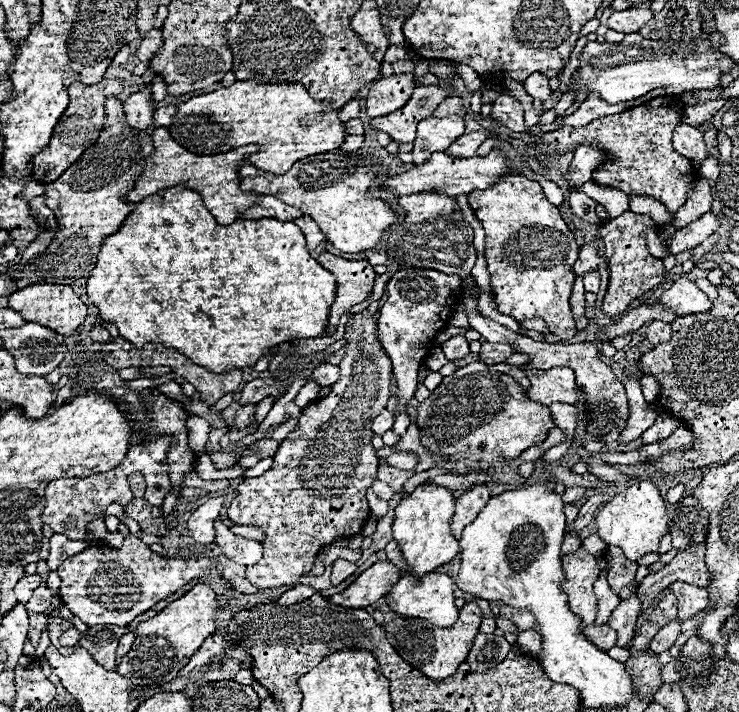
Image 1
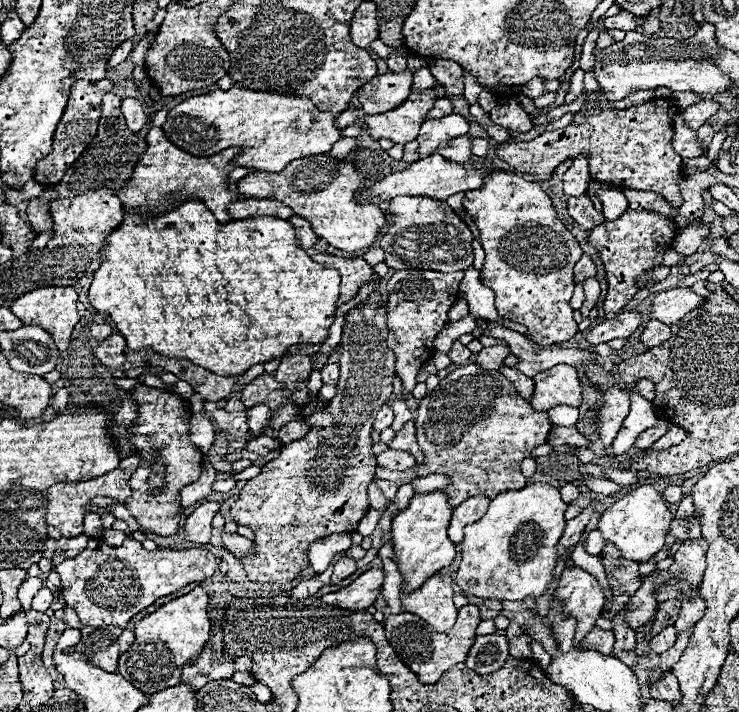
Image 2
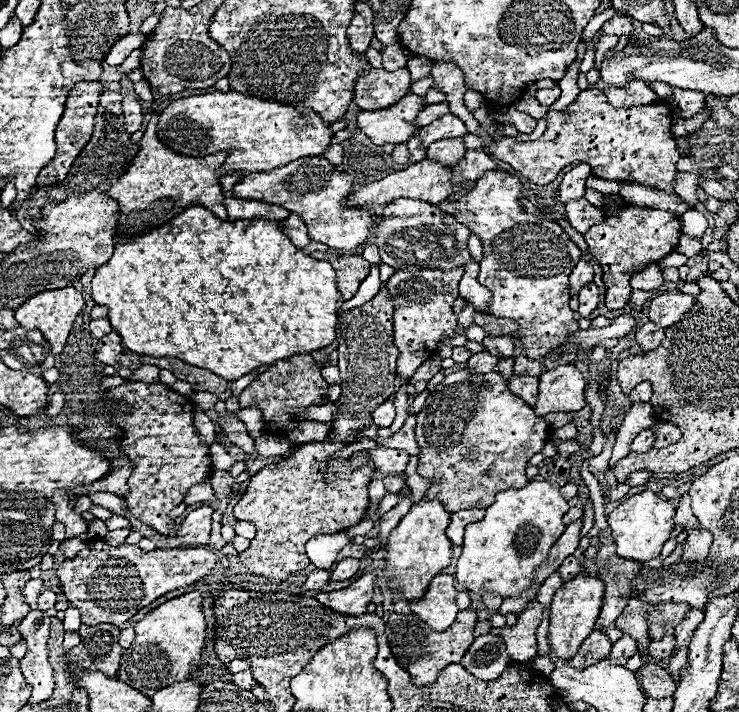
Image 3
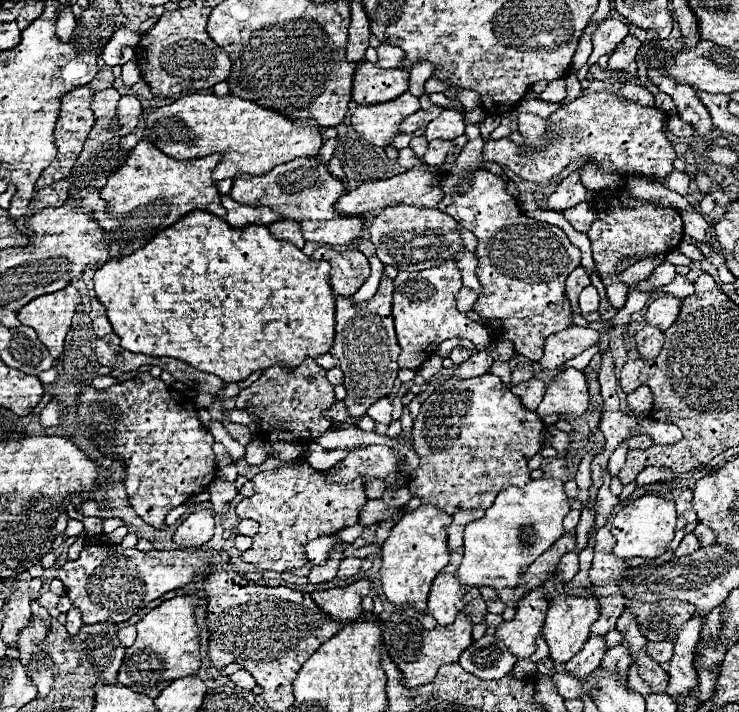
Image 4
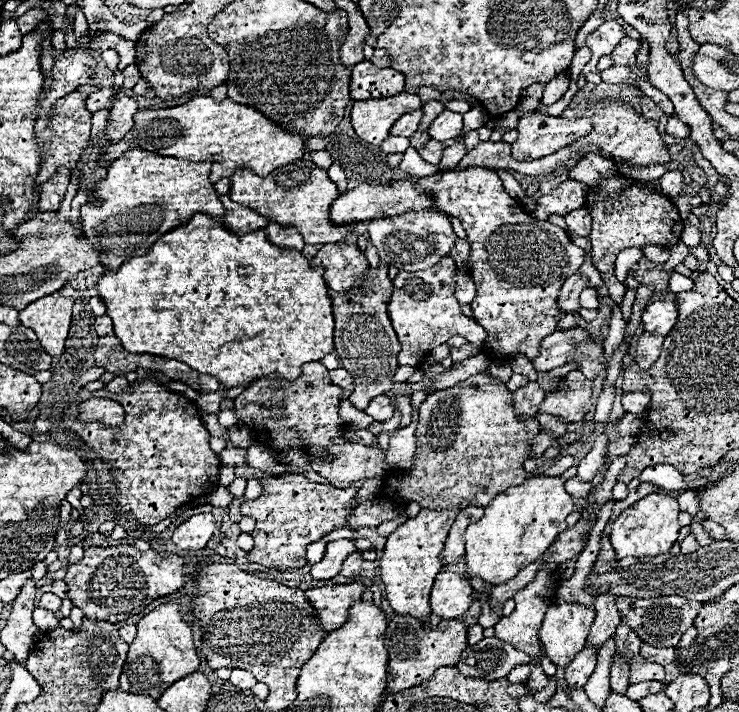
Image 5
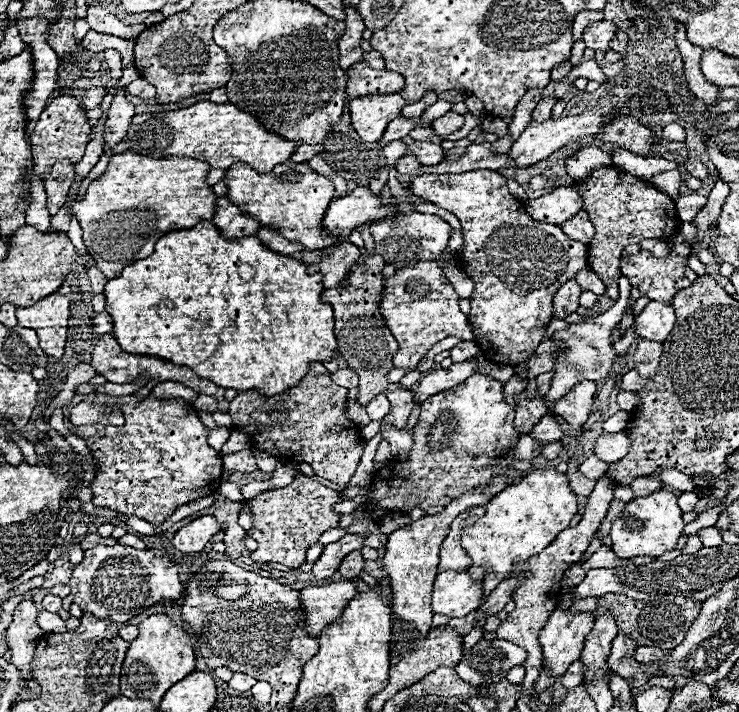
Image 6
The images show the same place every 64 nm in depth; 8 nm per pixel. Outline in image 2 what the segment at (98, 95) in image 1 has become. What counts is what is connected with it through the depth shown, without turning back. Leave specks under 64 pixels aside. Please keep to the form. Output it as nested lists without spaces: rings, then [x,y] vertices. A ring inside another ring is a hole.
[[[78,80],[74,82],[72,90],[70,90],[70,98],[68,98],[68,106],[64,110],[64,116],[56,128],[54,134],[54,146],[52,146],[52,154],[44,158],[44,162],[38,162],[36,166],[36,174],[34,180],[38,184],[58,184],[62,180],[62,176],[66,174],[66,170],[74,164],[74,160],[84,152],[84,148],[92,142],[96,130],[98,130],[98,120],[100,120],[100,100],[102,94],[110,92],[114,88],[114,84],[110,80],[100,80],[100,82],[86,82],[86,80]]]

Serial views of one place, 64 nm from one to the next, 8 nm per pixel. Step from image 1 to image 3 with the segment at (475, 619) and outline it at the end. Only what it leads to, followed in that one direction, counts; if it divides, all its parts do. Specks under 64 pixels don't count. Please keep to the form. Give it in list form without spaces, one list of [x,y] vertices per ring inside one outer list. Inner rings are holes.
[[[460,610],[454,626],[450,626],[444,632],[436,632],[428,624],[424,624],[418,616],[402,616],[402,614],[390,614],[386,620],[386,638],[392,656],[398,660],[398,664],[410,674],[412,682],[416,686],[428,686],[436,682],[436,674],[446,668],[448,664],[458,664],[462,654],[470,648],[470,642],[474,642],[474,626],[476,626],[476,614],[474,610]]]

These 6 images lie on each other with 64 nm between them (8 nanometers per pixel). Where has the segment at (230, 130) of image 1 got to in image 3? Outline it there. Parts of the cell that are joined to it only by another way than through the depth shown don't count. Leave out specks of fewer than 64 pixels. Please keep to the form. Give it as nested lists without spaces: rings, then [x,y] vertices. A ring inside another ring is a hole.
[[[212,92],[168,104],[158,114],[158,138],[172,152],[194,158],[228,150],[226,164],[216,170],[218,176],[226,176],[242,170],[268,172],[296,158],[318,156],[328,148],[332,134],[328,132],[328,124],[312,110],[266,102],[236,92]]]

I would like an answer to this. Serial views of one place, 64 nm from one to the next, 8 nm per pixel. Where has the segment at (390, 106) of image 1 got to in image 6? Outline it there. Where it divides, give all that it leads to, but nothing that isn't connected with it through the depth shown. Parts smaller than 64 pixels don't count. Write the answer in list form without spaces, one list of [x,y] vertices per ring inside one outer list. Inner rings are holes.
[[[356,62],[348,68],[348,98],[370,94],[394,94],[404,86],[404,78],[390,70],[374,70],[364,62]]]

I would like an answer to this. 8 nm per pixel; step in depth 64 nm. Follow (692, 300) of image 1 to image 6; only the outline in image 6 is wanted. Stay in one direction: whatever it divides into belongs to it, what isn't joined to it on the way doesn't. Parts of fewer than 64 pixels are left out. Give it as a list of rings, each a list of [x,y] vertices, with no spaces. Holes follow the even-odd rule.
[[[648,302],[644,310],[634,320],[636,338],[646,338],[652,342],[664,342],[666,336],[672,332],[676,322],[674,308],[666,302]]]

